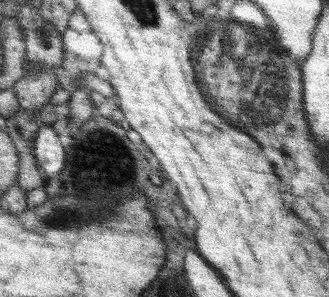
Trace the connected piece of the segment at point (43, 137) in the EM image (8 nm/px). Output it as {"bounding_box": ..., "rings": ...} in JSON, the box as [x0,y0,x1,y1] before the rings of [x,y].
{"bounding_box":[34,126,67,177],"rings":[[[52,126],[41,127],[34,140],[34,156],[44,177],[58,176],[65,166],[67,151]]]}

